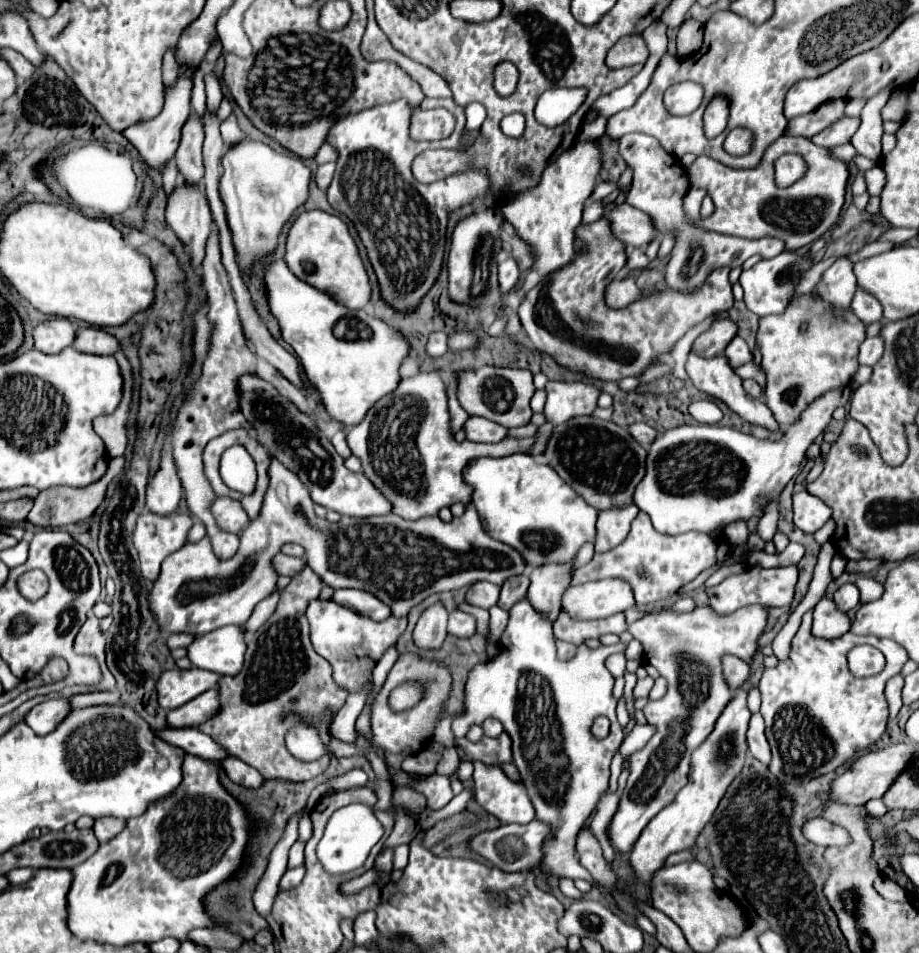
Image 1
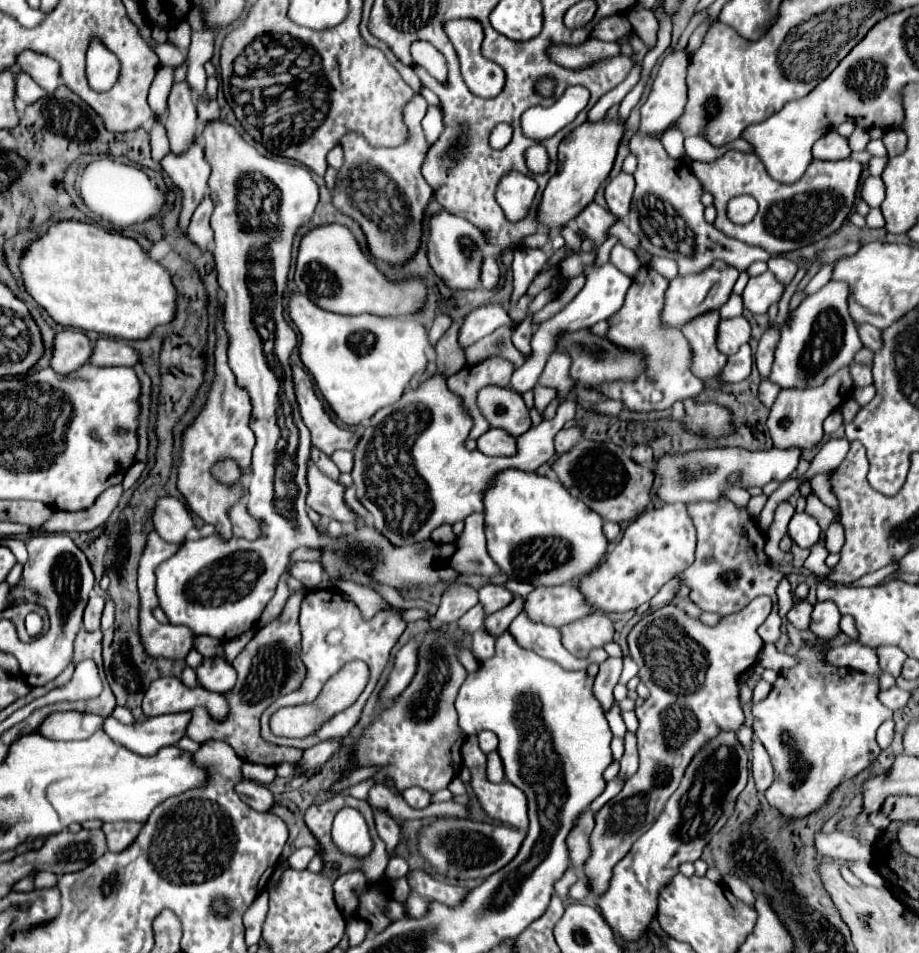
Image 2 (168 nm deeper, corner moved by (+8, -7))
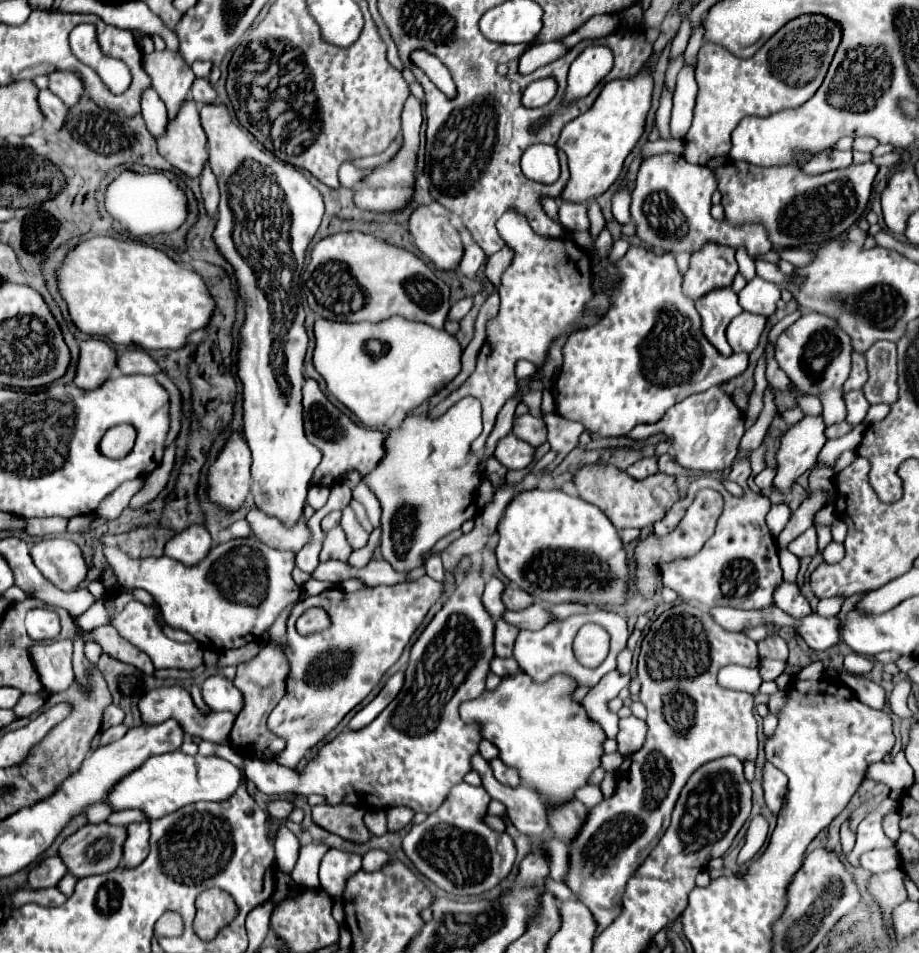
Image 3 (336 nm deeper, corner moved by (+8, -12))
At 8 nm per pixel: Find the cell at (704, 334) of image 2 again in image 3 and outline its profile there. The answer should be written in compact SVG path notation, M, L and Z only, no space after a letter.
M727 286L727 288L717 288L711 290L709 294L701 296L695 302L701 320L703 320L703 334L709 338L709 342L723 354L729 356L733 354L731 346L727 344L725 338L725 328L729 322L743 312L743 308L737 302L737 294Z

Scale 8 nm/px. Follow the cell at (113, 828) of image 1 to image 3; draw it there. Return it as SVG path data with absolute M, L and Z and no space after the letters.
M135 822L127 826L127 840L123 848L123 864L127 868L139 866L149 854L149 822Z

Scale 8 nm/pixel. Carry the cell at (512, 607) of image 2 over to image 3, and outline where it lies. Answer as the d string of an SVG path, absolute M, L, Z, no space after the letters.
M497 620L495 624L495 654L501 658L509 658L513 654L513 644L519 630L503 620Z

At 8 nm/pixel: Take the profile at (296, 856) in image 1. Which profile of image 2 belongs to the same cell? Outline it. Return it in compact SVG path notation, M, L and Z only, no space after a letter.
M301 847L301 849L293 851L287 861L289 861L289 867L291 867L291 869L301 871L301 869L307 867L307 863L309 863L313 857L315 857L315 849L313 849L313 847Z

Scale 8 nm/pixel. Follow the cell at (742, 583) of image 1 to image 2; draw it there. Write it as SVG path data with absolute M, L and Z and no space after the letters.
M721 499L717 503L693 503L687 509L697 531L697 553L695 563L687 567L679 579L691 587L689 599L701 611L725 617L743 609L757 595L769 595L773 601L773 611L759 627L759 635L765 643L775 643L781 627L775 589L785 575L767 567L769 557L763 551L765 535L755 527L755 521L747 515L747 511L739 511L729 499Z

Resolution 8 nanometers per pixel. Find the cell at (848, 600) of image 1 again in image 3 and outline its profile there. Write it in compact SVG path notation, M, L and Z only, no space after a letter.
M809 614L795 622L795 626L801 632L801 638L813 648L813 650L827 650L839 642L839 619L825 619L819 614Z

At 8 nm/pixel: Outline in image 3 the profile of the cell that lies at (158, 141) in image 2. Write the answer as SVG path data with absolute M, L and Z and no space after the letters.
M149 88L145 90L145 94L141 96L141 114L147 122L147 128L149 132L157 138L161 134L165 134L165 124L167 124L167 110L165 110L165 104L161 102L159 94Z

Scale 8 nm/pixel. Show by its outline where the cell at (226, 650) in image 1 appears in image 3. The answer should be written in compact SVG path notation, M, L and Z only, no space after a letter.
M223 674L209 676L203 682L203 700L215 712L227 710L231 714L239 714L243 706L243 696Z

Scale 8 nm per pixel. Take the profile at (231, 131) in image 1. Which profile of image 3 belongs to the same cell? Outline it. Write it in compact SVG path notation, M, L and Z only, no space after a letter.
M197 78L193 82L193 86L191 86L191 98L197 102L197 106L215 102L217 94L215 94L215 88L209 84L209 78Z

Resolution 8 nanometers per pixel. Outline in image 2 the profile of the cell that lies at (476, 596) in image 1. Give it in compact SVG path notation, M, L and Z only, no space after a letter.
M487 583L479 589L479 603L483 605L485 615L491 615L491 613L503 609L511 599L513 599L513 593L501 585Z

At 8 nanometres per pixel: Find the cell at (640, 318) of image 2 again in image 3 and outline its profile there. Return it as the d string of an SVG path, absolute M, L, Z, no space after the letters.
M631 246L627 254L615 262L619 282L611 282L607 266L609 262L601 260L597 272L611 298L607 316L587 330L573 332L563 346L563 366L551 388L559 416L581 422L585 430L601 436L623 436L635 424L657 422L673 404L689 394L721 386L747 368L747 352L721 356L717 348L701 336L701 316L695 310L695 302L683 294L683 274L673 254L655 254L643 246Z

